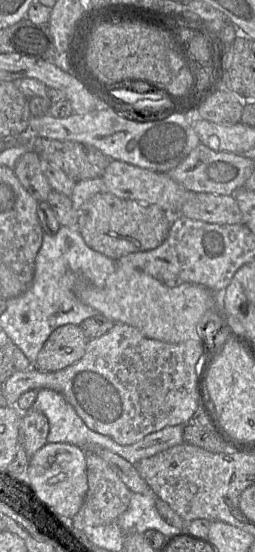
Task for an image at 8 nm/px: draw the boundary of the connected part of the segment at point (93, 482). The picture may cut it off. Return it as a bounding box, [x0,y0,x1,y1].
[72,453,132,531]

